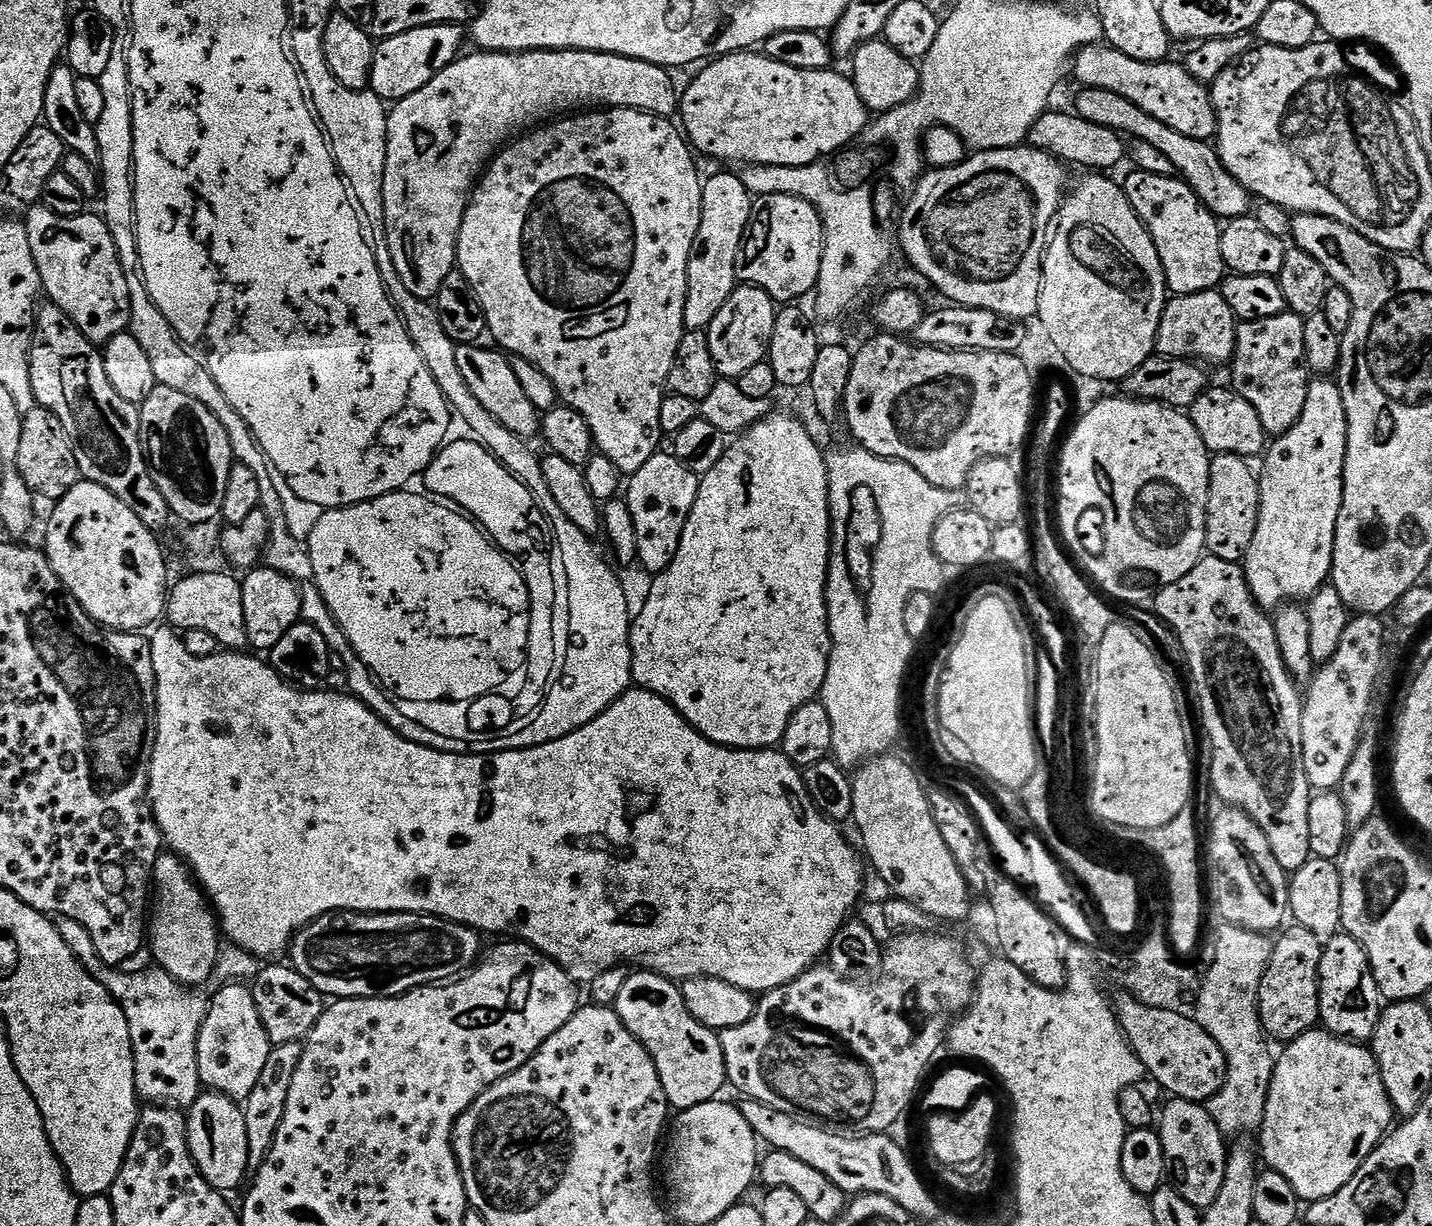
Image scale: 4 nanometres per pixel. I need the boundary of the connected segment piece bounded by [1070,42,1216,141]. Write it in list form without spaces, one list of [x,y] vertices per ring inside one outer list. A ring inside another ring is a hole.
[[[1101,42],[1081,48],[1070,64],[1070,72],[1076,75],[1077,85],[1098,90],[1110,90],[1122,94],[1138,110],[1146,110],[1150,118],[1166,122],[1170,130],[1186,134],[1186,138],[1211,141],[1216,134],[1216,112],[1212,109],[1211,91],[1184,69],[1183,63],[1172,64],[1171,59],[1158,62],[1138,62],[1130,54]]]

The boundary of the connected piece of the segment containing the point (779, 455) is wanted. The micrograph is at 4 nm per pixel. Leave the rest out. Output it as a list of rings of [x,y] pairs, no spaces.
[[[772,410],[761,420],[754,422],[751,426],[739,433],[729,443],[728,449],[722,454],[718,466],[710,470],[705,476],[700,477],[700,489],[698,498],[694,502],[694,510],[690,510],[690,518],[686,518],[686,526],[682,530],[682,542],[678,542],[678,554],[666,566],[664,572],[655,573],[652,585],[648,588],[648,597],[644,600],[644,605],[640,608],[640,613],[635,613],[632,621],[632,630],[630,632],[630,646],[632,647],[632,678],[639,687],[644,688],[647,692],[658,694],[666,698],[679,710],[686,718],[688,725],[694,730],[698,730],[705,736],[711,744],[720,744],[724,748],[771,748],[775,749],[781,743],[786,734],[786,726],[798,710],[798,706],[809,704],[811,700],[819,697],[820,691],[824,688],[826,682],[826,670],[828,669],[828,659],[832,653],[832,635],[828,629],[828,555],[832,549],[832,519],[830,518],[830,506],[828,505],[828,462],[825,453],[820,453],[820,448],[816,445],[814,437],[808,433],[808,428],[796,416],[791,416],[788,412],[777,412]]]

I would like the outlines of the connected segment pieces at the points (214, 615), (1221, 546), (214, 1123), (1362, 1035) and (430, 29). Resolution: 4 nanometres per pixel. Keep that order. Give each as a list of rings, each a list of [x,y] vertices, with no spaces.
[[[227,571],[220,573],[185,574],[180,581],[171,585],[166,601],[166,620],[173,629],[206,630],[217,639],[224,650],[244,650],[248,648],[246,634],[246,610],[242,610],[242,583],[228,576]]]
[[[1215,453],[1210,459],[1208,509],[1206,510],[1206,552],[1226,562],[1240,564],[1254,542],[1260,513],[1260,481],[1247,459],[1234,454]]]
[[[211,1090],[201,1094],[187,1109],[188,1149],[198,1170],[216,1188],[225,1194],[232,1191],[244,1180],[248,1167],[248,1143],[246,1142],[246,1118],[243,1107],[237,1101]]]
[[[1347,934],[1335,936],[1329,944],[1324,945],[1320,963],[1320,1024],[1343,1040],[1368,1042],[1371,1041],[1374,1030],[1378,1026],[1381,1011],[1382,997],[1374,982],[1374,974],[1366,950],[1353,936]]]
[[[435,24],[403,31],[376,44],[369,89],[385,102],[404,100],[428,85],[446,66],[455,61],[466,44],[467,31],[461,24]]]

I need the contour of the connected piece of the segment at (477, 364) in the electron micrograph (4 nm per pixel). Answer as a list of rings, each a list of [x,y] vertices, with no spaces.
[[[479,343],[461,344],[456,350],[456,361],[458,362],[458,374],[462,374],[462,382],[478,398],[478,403],[486,414],[490,414],[506,430],[521,438],[529,438],[541,431],[542,414],[526,398],[526,390],[522,390],[522,382],[510,370],[510,359],[503,351],[492,348],[480,348]]]

